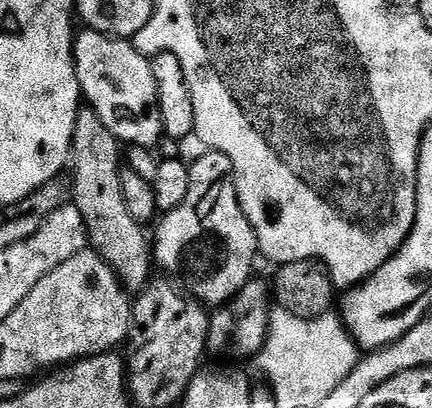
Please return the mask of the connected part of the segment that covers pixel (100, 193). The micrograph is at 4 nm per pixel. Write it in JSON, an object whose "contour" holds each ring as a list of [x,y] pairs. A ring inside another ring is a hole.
{"contour":[[[90,106],[81,107],[72,135],[72,203],[86,222],[89,245],[115,270],[120,282],[130,292],[141,291],[154,268],[151,243],[146,240],[143,225],[135,222],[122,195],[122,146]]]}

